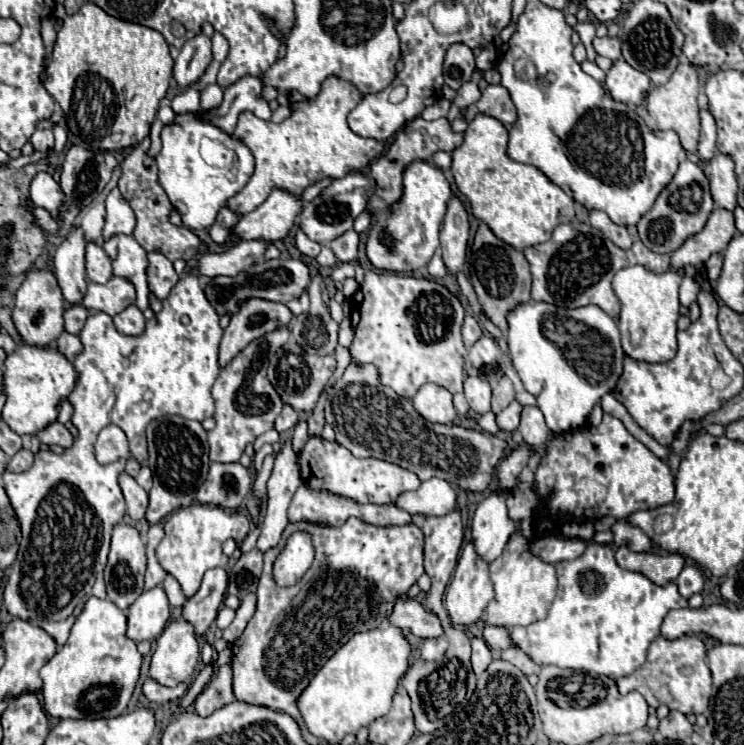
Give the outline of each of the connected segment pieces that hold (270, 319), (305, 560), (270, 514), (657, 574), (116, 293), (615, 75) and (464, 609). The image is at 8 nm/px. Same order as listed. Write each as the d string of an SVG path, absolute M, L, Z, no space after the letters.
M249 298L241 302L239 310L231 314L231 322L225 328L219 346L219 364L227 366L233 356L237 356L249 342L261 338L263 334L287 326L293 314L281 302L269 302L261 298Z
M305 532L291 534L283 554L273 564L273 576L279 586L291 586L301 580L313 562L311 538Z
M287 438L281 452L275 458L275 466L267 482L267 492L269 492L267 510L261 526L261 536L257 540L257 548L261 552L277 546L277 542L281 540L281 534L289 524L289 518L287 518L289 504L293 500L295 490L301 484L303 482L297 466L297 454L291 446L291 438Z
M619 546L619 550L615 552L615 558L621 568L641 572L659 586L667 582L675 582L681 570L685 568L685 558L681 554L633 552L627 546Z
M113 276L107 284L87 282L87 292L81 300L81 306L85 306L91 312L99 310L109 316L115 316L133 302L135 302L133 286L129 286L129 282L125 282L123 278Z
M619 58L617 62L613 62L611 70L607 72L607 80L605 86L609 88L611 96L617 102L623 104L643 104L645 94L651 86L651 80L645 72L635 70L633 66L629 66L623 58Z
M469 542L463 548L463 552L459 556L459 564L457 564L457 568L455 568L453 576L451 576L451 582L449 582L447 590L445 590L445 608L447 608L449 618L453 620L453 624L469 626L475 620L479 620L479 616L487 608L489 600L493 598L493 584L491 584L487 568L489 568L487 562L475 554L473 542Z

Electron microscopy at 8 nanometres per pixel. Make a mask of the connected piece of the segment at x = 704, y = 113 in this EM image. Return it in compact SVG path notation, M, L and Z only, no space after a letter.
M703 108L699 110L699 118L701 118L701 138L699 138L699 156L703 162L709 162L709 158L713 158L713 154L717 152L715 148L715 118L713 114Z

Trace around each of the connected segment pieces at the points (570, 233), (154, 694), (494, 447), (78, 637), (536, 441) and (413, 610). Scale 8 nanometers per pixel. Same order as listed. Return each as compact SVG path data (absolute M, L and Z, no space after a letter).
M581 222L559 224L547 242L525 248L523 252L533 274L531 298L535 302L547 302L559 308L581 308L587 304L595 304L611 318L619 316L619 300L611 288L611 280L617 270L639 264L651 272L661 274L667 272L671 266L669 254L651 252L641 240L633 242L631 250L621 250L597 228Z
M147 678L145 684L143 684L143 694L147 696L147 700L149 702L157 702L157 704L163 704L163 702L169 702L169 700L177 700L185 692L187 692L185 684L179 684L175 688L167 688L167 686L161 686L159 682L151 680L151 678Z
M347 366L345 374L337 380L337 384L329 390L325 402L325 420L335 430L337 442L351 450L357 458L379 458L393 462L401 468L415 472L421 480L443 478L449 484L457 484L463 490L487 490L493 482L495 470L499 462L507 456L507 442L499 436L487 434L483 430L465 428L459 424L433 424L427 422L411 404L411 400L397 396L391 388L383 386L377 380L375 366Z
M89 598L71 628L67 644L41 668L43 706L53 718L115 718L121 716L139 680L143 656L125 636L127 618L109 600Z
M525 406L521 414L521 424L517 428L523 434L525 444L531 448L543 448L551 436L551 430L545 424L545 418L537 406Z
M409 598L397 600L397 606L393 608L389 622L401 630L413 632L419 638L439 638L445 634L439 616L423 608L417 600L409 600Z

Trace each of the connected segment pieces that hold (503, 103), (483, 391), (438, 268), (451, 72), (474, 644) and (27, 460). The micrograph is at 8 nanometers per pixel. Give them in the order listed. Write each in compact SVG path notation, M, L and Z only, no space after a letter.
M501 84L487 86L481 92L481 98L467 108L463 118L465 118L465 122L471 122L477 114L489 114L489 116L497 118L503 124L513 124L515 118L517 118L511 96Z
M467 376L465 378L465 398L467 398L473 412L477 412L477 414L489 412L491 410L491 386L489 386L489 382L475 378L475 376Z
M435 254L435 256L431 258L431 262L427 264L427 270L429 270L429 274L431 274L433 278L443 278L443 276L447 274L445 264L443 264L443 260L441 260L439 254Z
M453 44L449 46L445 54L445 64L443 64L443 76L445 84L453 90L459 90L463 84L471 80L475 68L475 58L469 46L465 44Z
M473 638L471 640L471 648L473 648L473 654L471 654L473 672L479 676L493 662L493 654L491 654L491 648L487 646L487 642L483 638Z
M19 450L19 452L9 460L7 470L11 470L11 472L21 472L21 470L27 470L31 464L33 464L33 452L31 452L31 450Z

